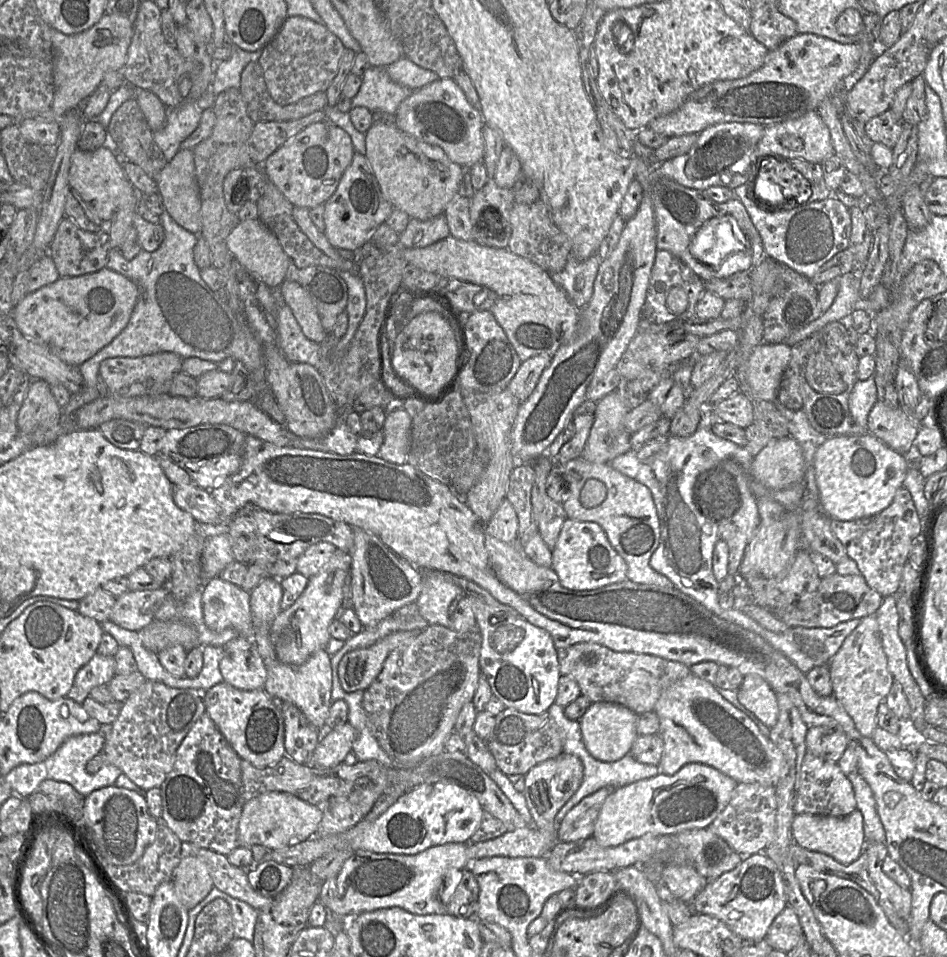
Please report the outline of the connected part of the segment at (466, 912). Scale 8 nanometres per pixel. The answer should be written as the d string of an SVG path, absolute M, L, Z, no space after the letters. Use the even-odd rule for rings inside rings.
M461 871L461 878L455 888L452 897L444 905L446 914L458 918L474 918L478 908L479 885L470 871Z

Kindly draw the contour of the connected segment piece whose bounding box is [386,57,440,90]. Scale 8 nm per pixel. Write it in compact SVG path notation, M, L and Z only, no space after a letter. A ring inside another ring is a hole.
M406 57L390 64L386 69L394 82L410 90L417 90L440 79L435 72L418 66Z

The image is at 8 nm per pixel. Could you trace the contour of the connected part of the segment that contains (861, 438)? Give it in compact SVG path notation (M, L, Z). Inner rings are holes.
M866 432L829 437L816 450L813 466L822 513L832 520L850 521L869 518L886 509L892 503L897 490L903 486L910 463L904 455Z

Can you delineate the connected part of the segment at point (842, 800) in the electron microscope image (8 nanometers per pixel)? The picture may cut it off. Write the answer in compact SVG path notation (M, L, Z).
M806 751L801 765L800 783L794 802L795 814L814 814L844 817L857 809L852 785L839 768L837 762L825 760L821 756Z

